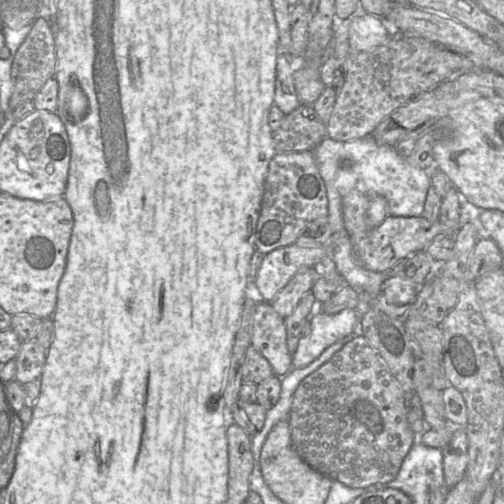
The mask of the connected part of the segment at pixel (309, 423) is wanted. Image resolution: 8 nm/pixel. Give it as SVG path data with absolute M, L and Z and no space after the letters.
M363 335L347 342L297 386L288 415L291 443L300 458L319 473L349 488L393 481L417 435L407 421L405 393Z

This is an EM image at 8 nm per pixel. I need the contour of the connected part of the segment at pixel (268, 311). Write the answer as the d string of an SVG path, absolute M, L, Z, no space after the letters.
M267 302L253 307L251 345L268 361L277 377L286 376L292 369L284 318Z

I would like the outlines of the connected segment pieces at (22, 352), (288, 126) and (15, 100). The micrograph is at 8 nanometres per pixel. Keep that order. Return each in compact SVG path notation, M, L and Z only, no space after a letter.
M22 341L15 358L15 380L25 384L39 379L46 361L47 350L37 341Z
M300 105L284 116L272 139L277 153L312 150L327 138L326 124L318 117L313 105Z
M40 17L14 56L11 68L13 93L10 99L10 107L13 109L21 102L34 100L43 85L55 77L55 73L55 31L48 17Z

